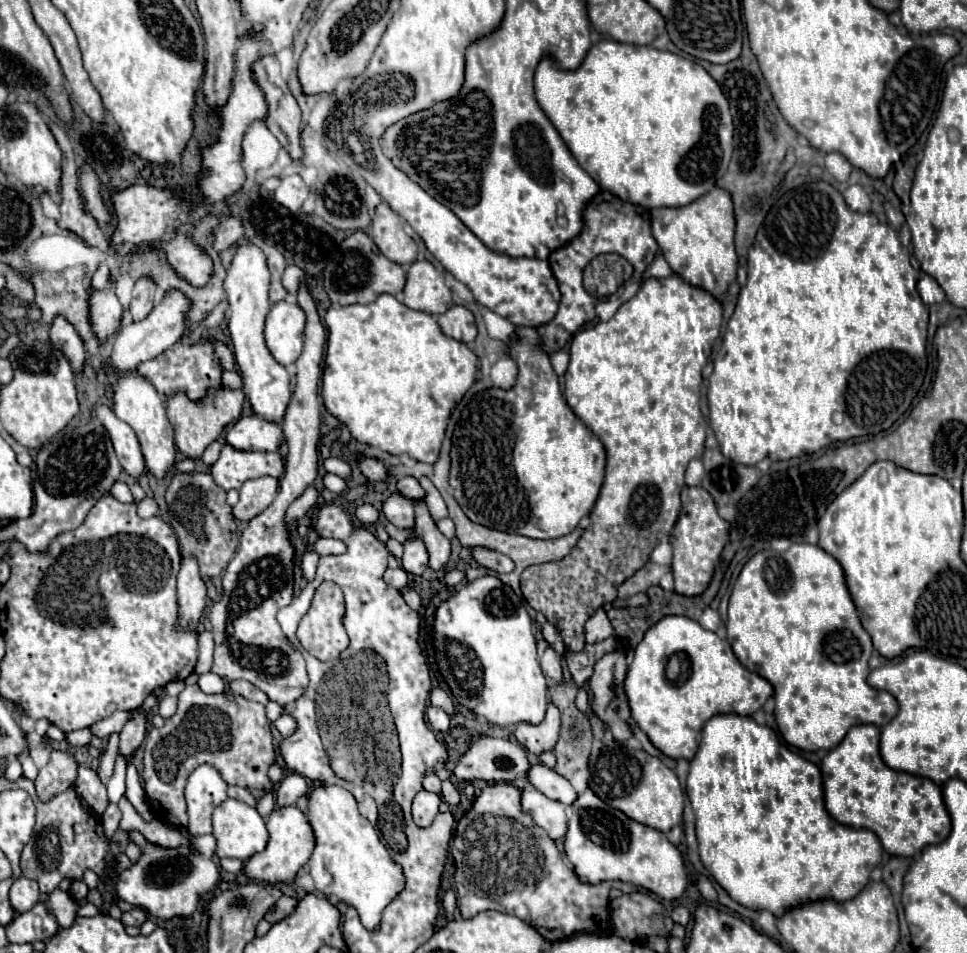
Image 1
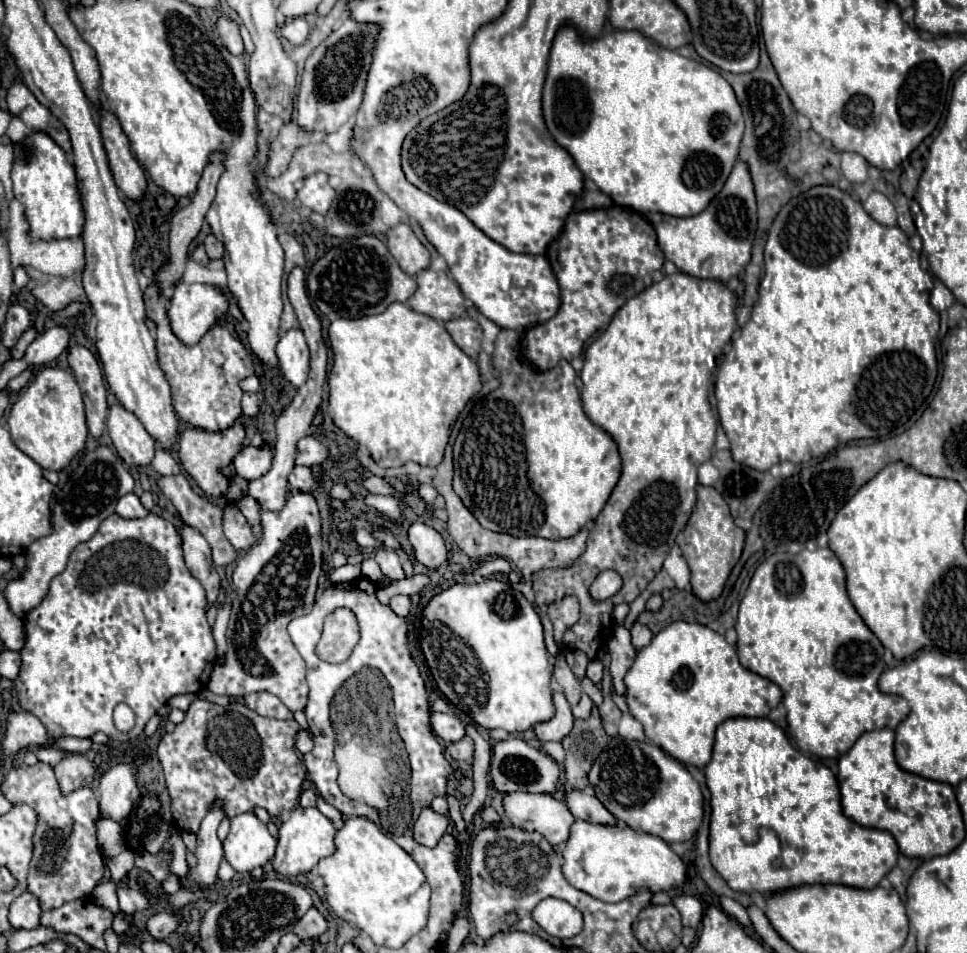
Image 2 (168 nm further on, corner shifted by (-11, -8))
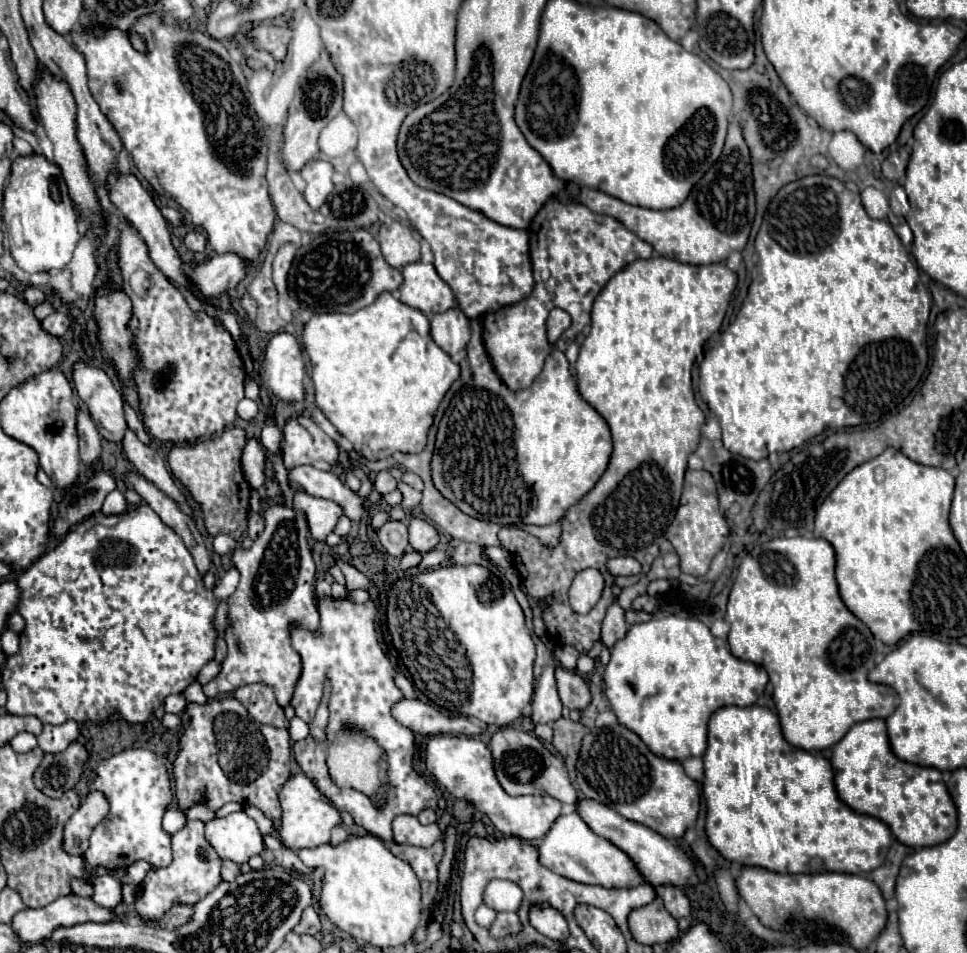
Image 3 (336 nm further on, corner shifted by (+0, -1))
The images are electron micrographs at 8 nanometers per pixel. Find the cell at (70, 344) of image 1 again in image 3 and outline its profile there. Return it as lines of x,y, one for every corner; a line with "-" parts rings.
78,408
78,438
80,438
80,458
86,466
94,464
102,452
100,446
100,434
92,420
92,416
86,412
86,408

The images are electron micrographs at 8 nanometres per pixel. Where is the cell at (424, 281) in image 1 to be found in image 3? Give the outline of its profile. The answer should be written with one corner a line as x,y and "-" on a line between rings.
412,262
402,268
404,282
400,286
400,300
426,316
446,312
454,306
452,288
438,276
432,264

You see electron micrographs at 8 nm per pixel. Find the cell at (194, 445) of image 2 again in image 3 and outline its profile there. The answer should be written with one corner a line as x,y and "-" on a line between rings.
230,428
214,438
198,440
196,444
174,444
168,454
172,474
190,490
192,498
202,506
206,530
212,536
228,534
238,542
246,536
246,514
250,500
250,484
246,482
240,464
244,444
244,430

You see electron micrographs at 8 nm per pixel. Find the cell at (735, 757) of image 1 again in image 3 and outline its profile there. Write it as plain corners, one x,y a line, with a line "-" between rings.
718,708
708,724
708,748
702,760
702,792
708,808
706,836
708,842
726,860
738,862
740,866
758,866
780,874
866,874
884,862
892,842
890,828
878,818
856,814
842,800
838,800
830,762
820,754
788,744
782,736
778,718
768,708

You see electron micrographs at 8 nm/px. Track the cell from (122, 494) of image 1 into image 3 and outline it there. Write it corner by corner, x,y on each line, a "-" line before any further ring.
114,490
114,492
110,492
106,496
104,506
102,506
102,512
104,514
122,514
126,508
128,508
128,502
126,502
124,494
120,490

